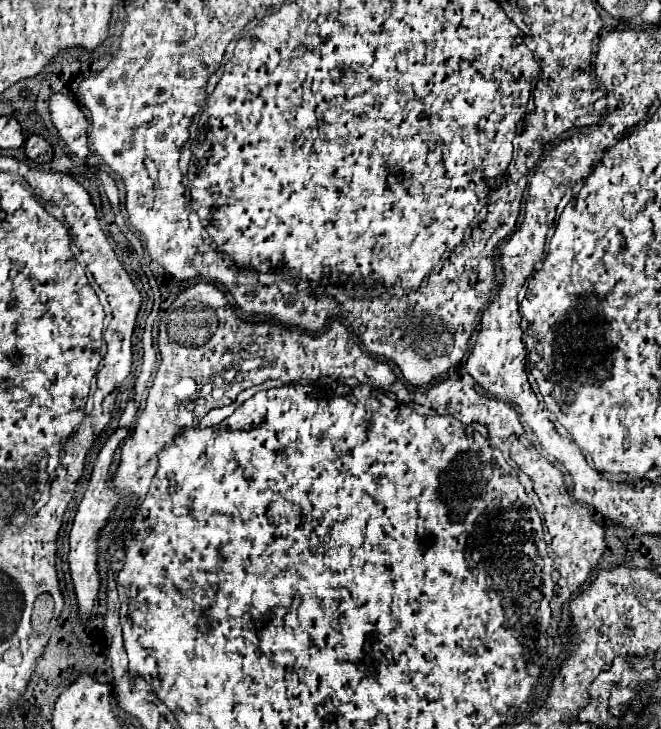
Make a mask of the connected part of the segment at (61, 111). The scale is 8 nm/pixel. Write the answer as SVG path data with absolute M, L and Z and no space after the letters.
M52 94L50 96L50 114L52 114L52 122L58 130L58 134L62 136L62 140L66 142L70 152L76 154L80 160L90 156L88 136L86 136L88 120L82 114L82 110L78 108L78 104L66 94Z

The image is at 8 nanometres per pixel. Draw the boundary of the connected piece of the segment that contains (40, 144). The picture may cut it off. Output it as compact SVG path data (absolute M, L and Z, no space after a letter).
M28 136L24 150L26 150L26 156L38 164L52 160L52 148L42 136Z

